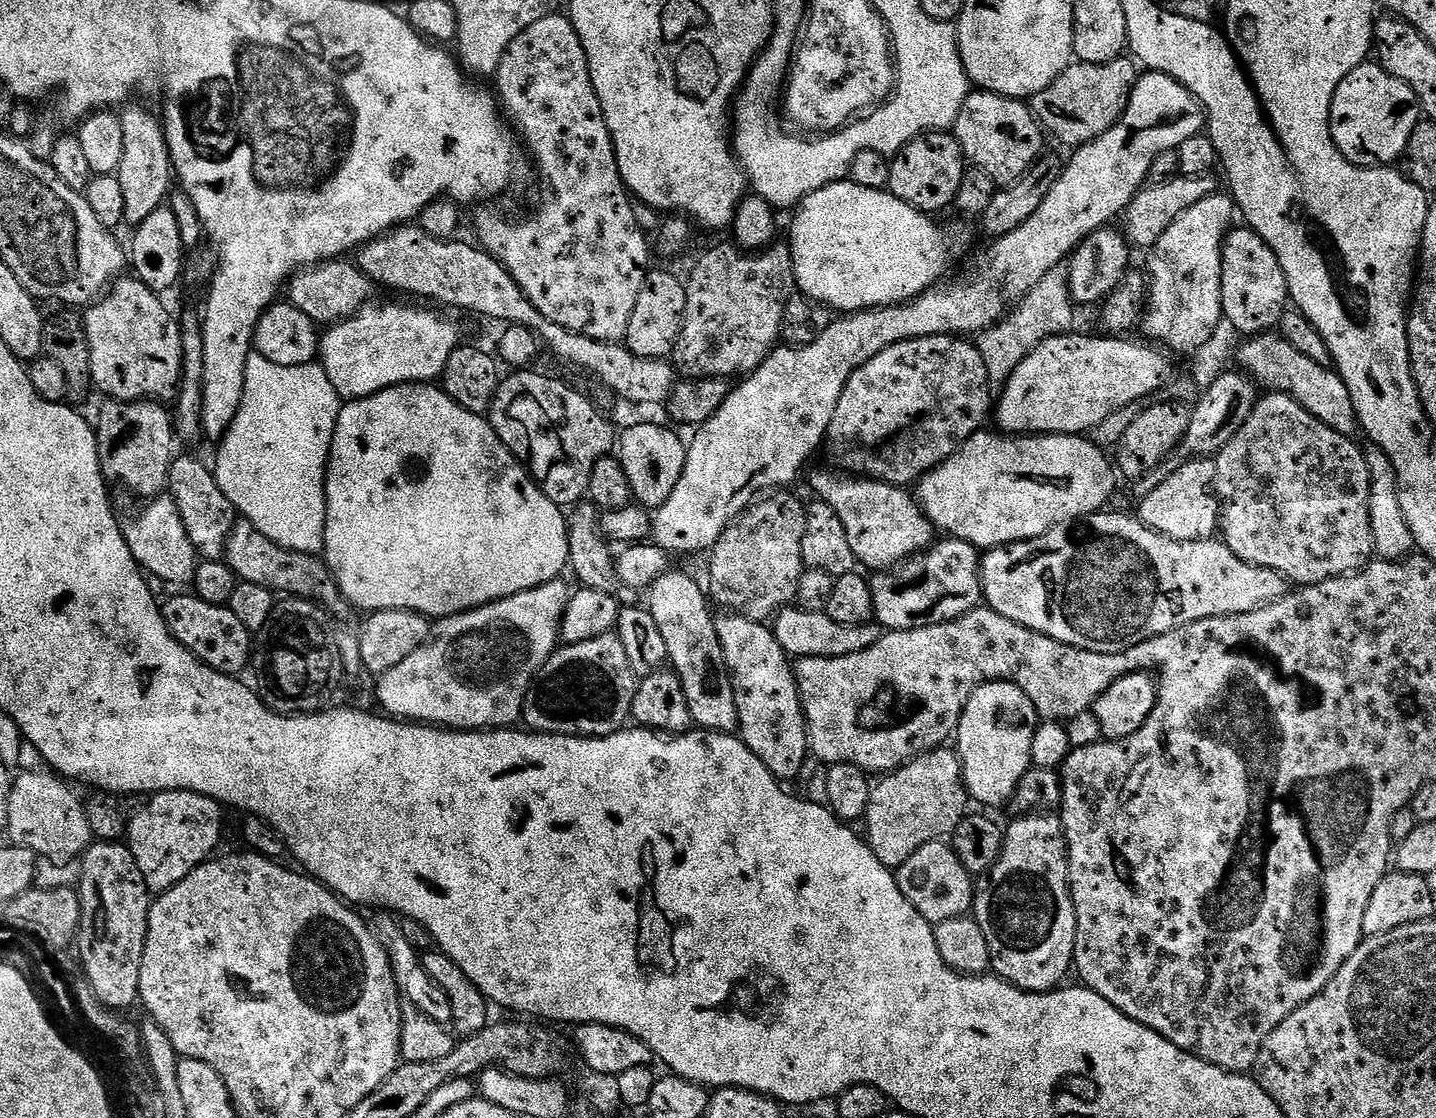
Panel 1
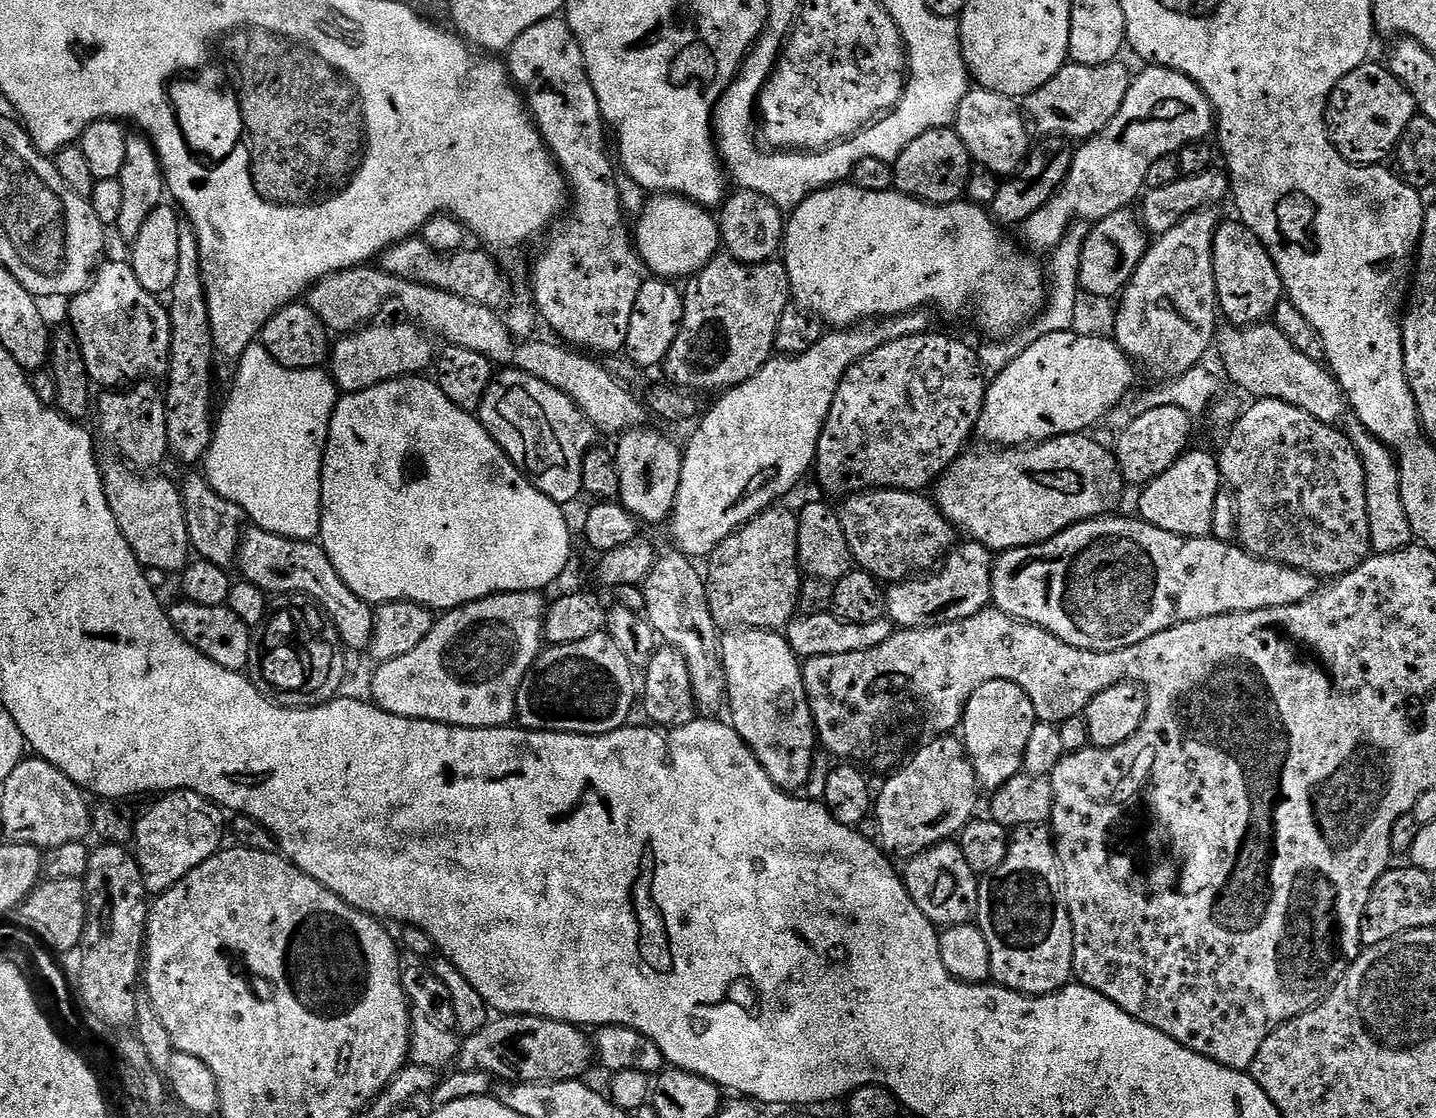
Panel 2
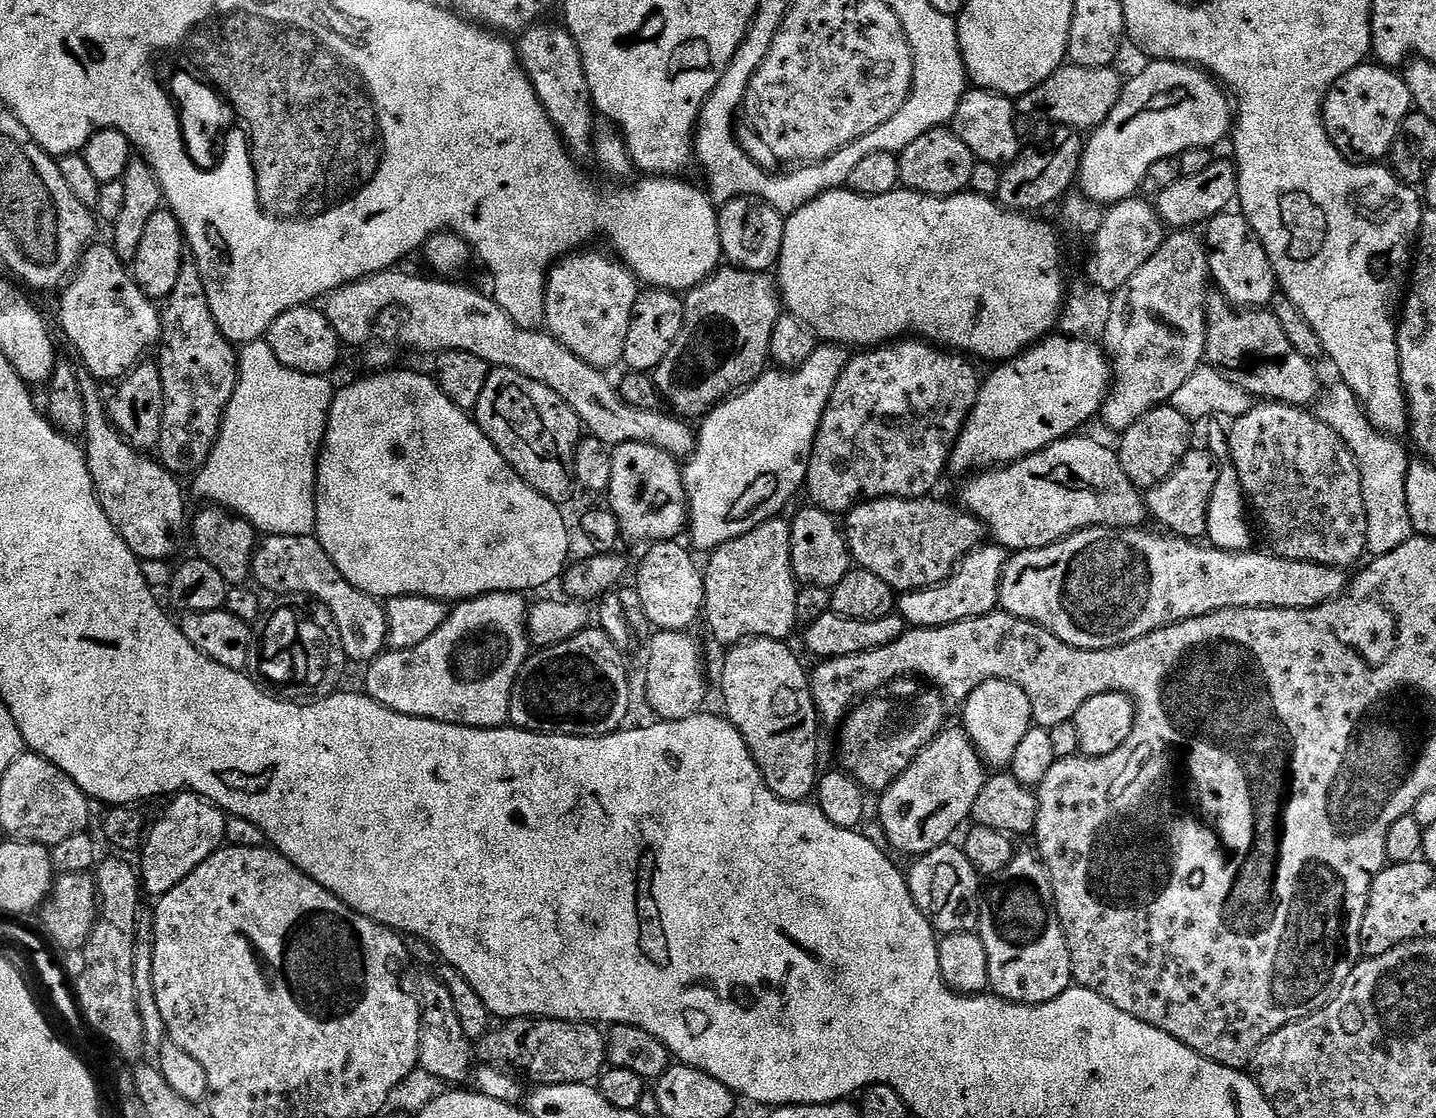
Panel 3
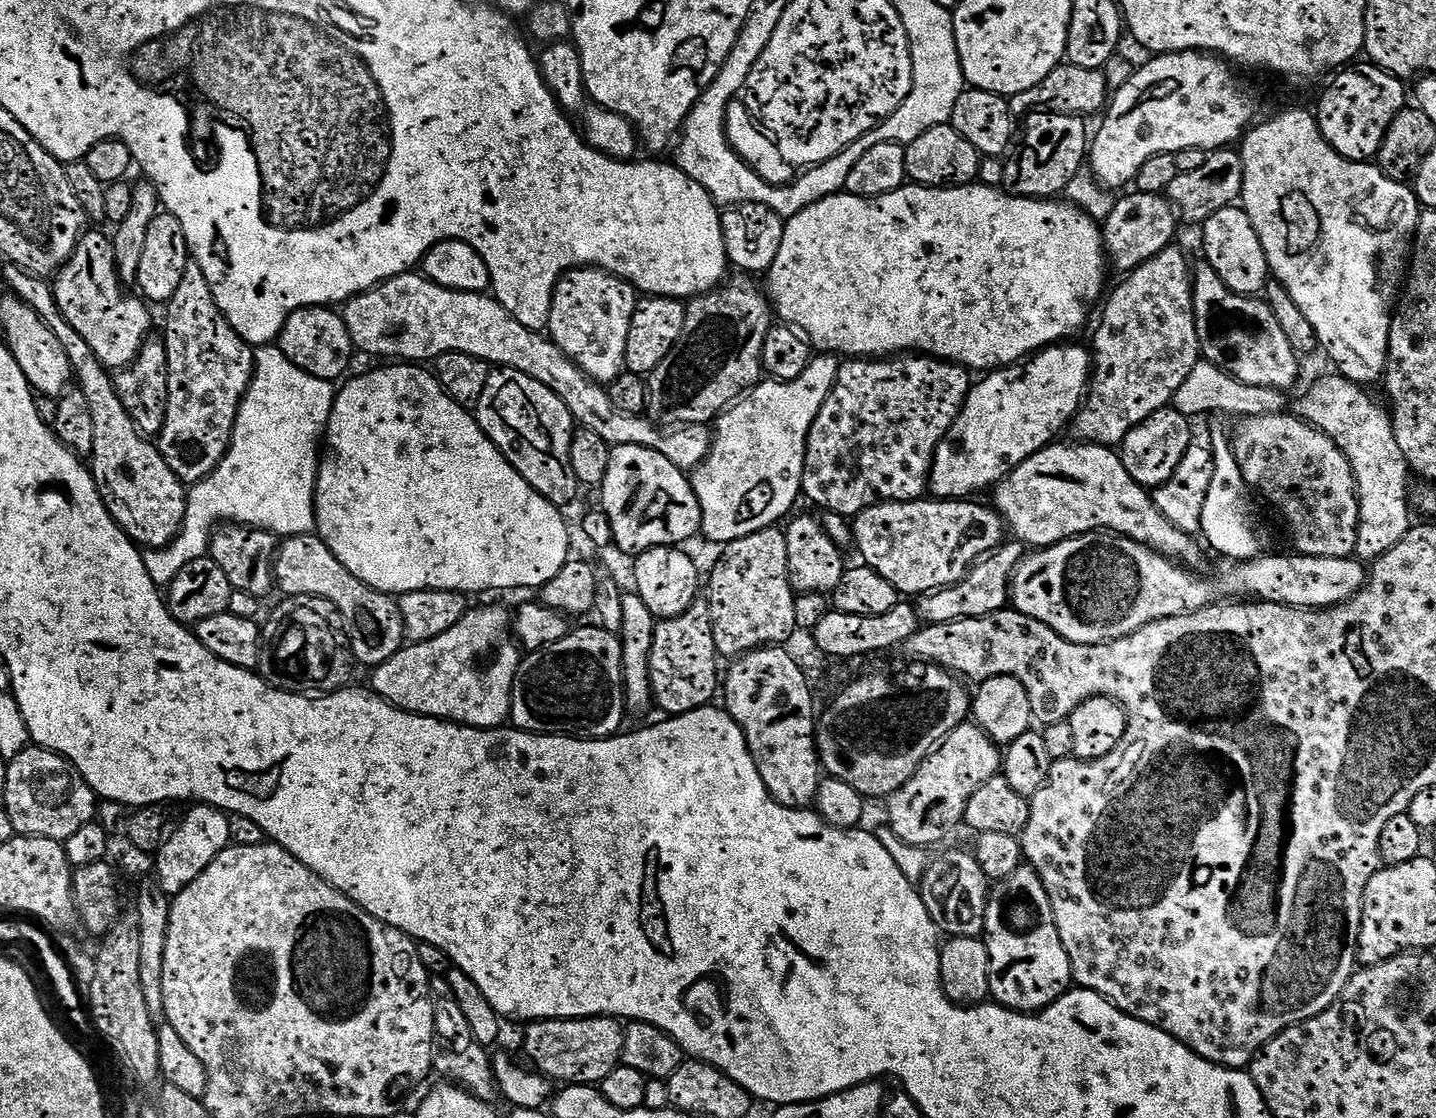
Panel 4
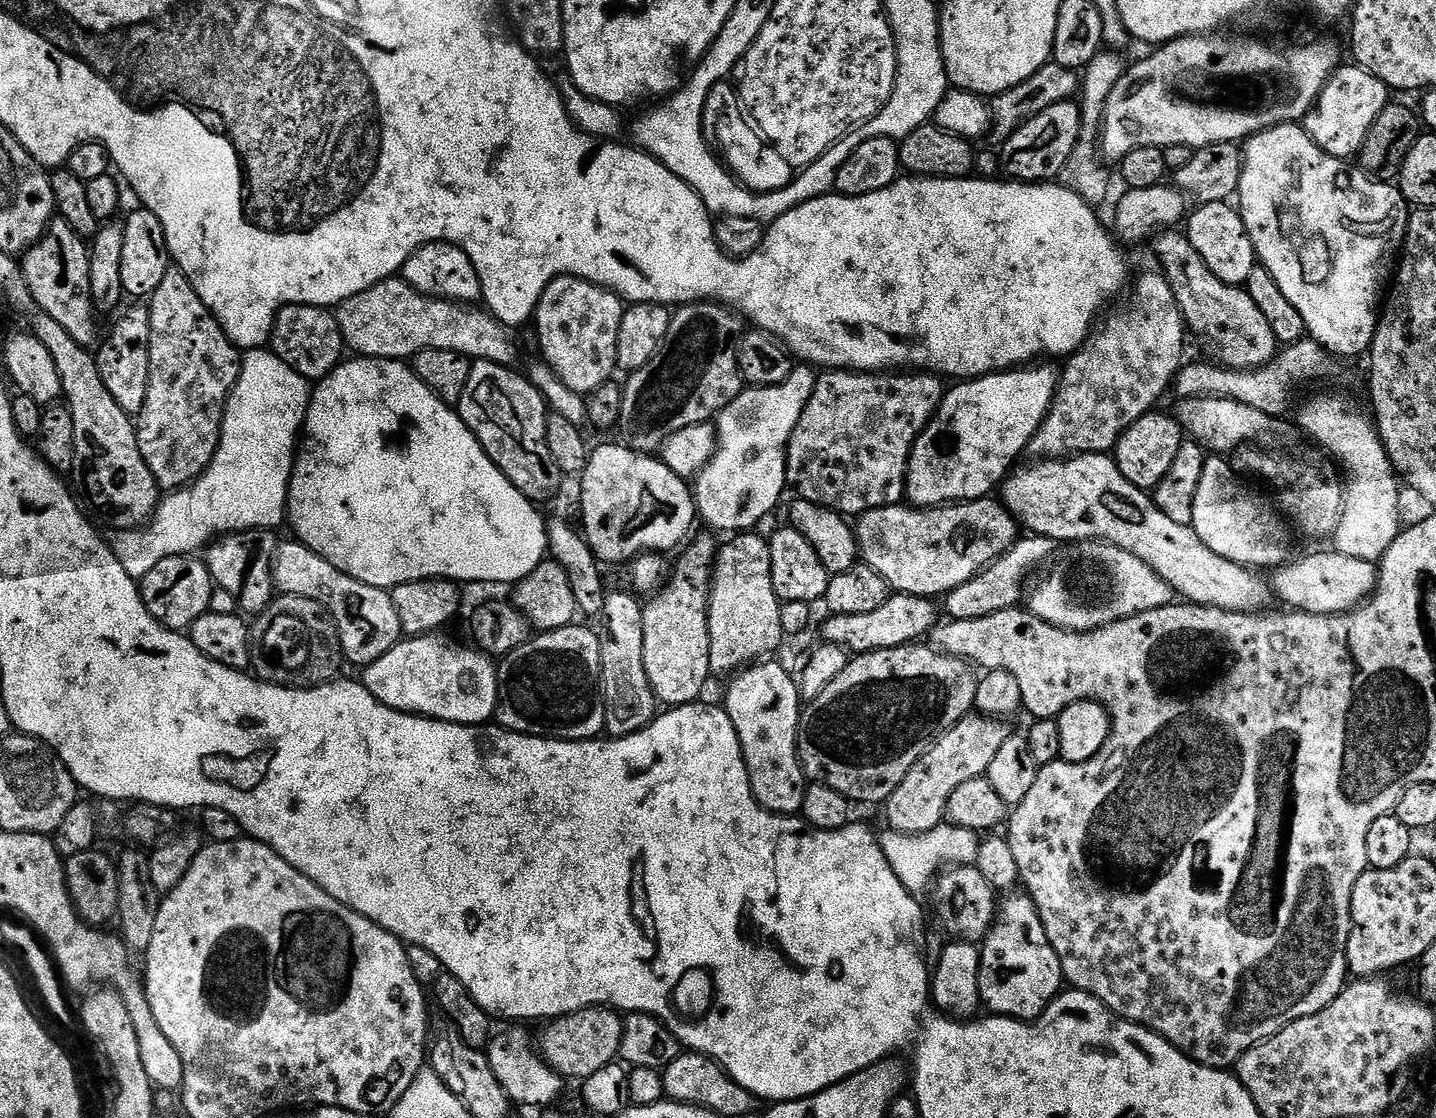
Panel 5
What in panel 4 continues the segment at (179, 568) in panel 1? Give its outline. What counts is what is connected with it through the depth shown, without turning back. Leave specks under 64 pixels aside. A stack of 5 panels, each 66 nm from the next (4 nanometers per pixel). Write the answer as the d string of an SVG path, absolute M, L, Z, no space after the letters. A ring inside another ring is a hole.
M8 262L5 265L4 280L8 283L7 291L44 321L46 330L50 330L50 334L58 340L65 358L68 359L68 367L74 377L74 384L77 384L75 387L78 389L78 395L84 400L87 408L90 443L87 445L89 448L86 467L92 473L92 481L100 500L117 526L141 549L163 550L169 547L178 524L181 524L183 519L186 503L185 485L166 466L159 447L155 443L147 444L144 441L147 439L135 422L128 417L116 396L114 380L109 369L97 360L90 346L82 342L78 330L74 330L70 322L62 318L49 285L44 285L36 277L39 275L19 268L17 264Z

